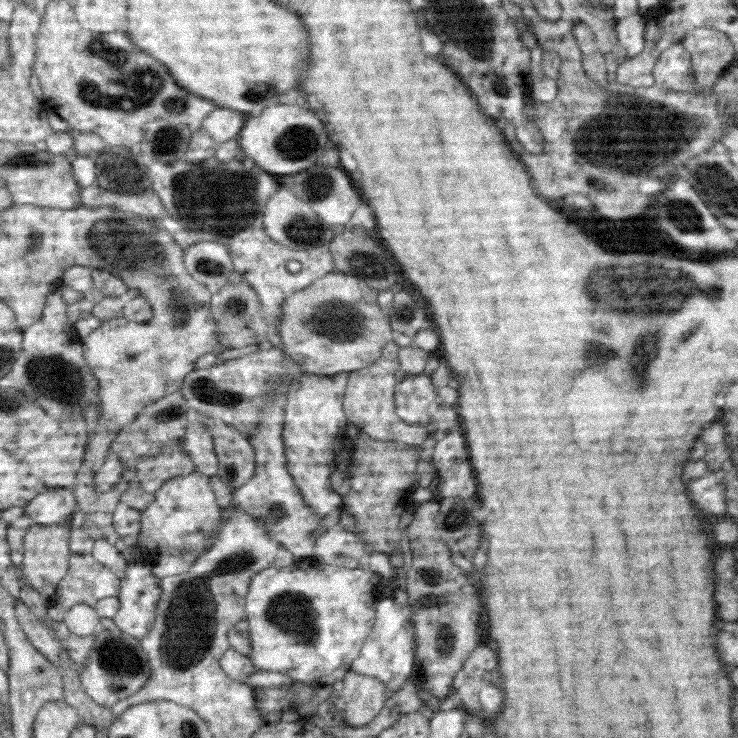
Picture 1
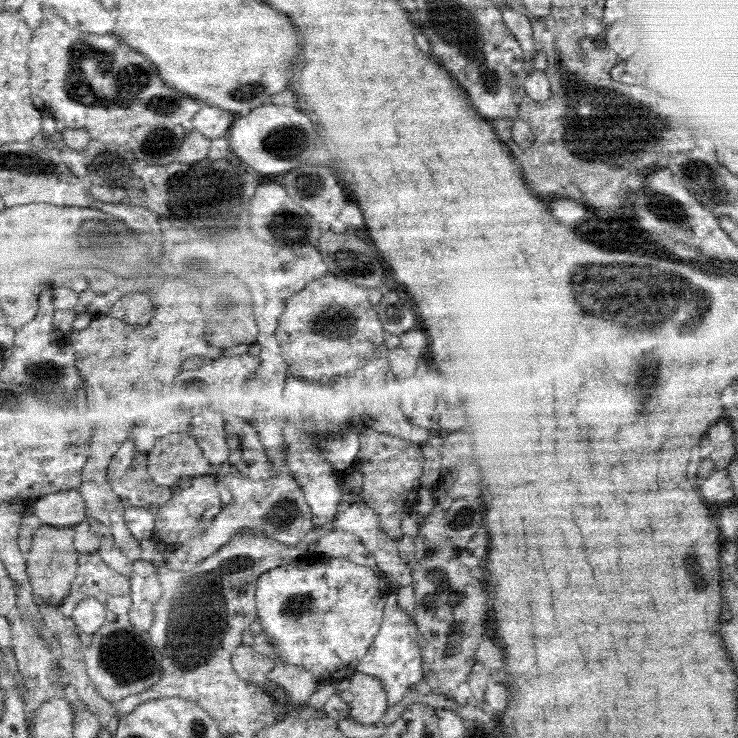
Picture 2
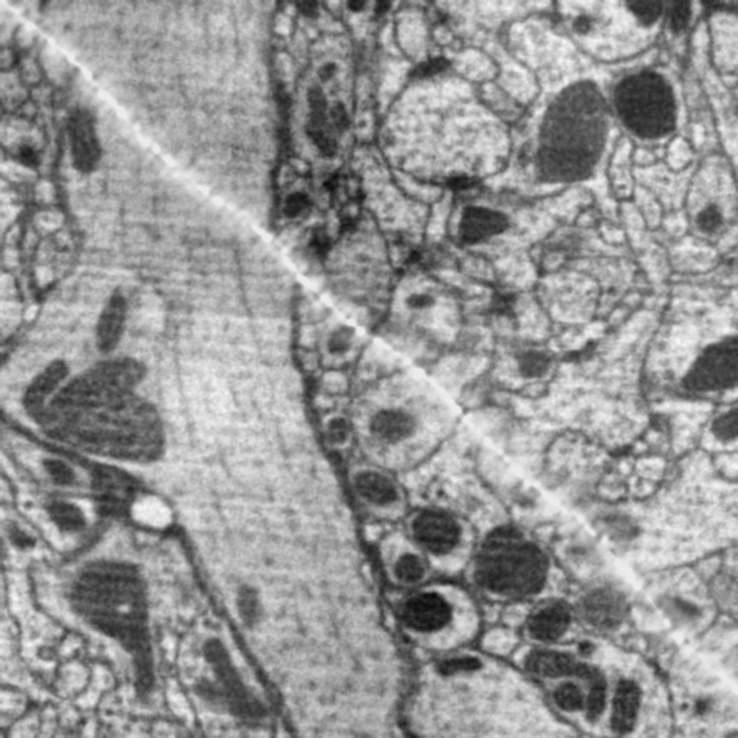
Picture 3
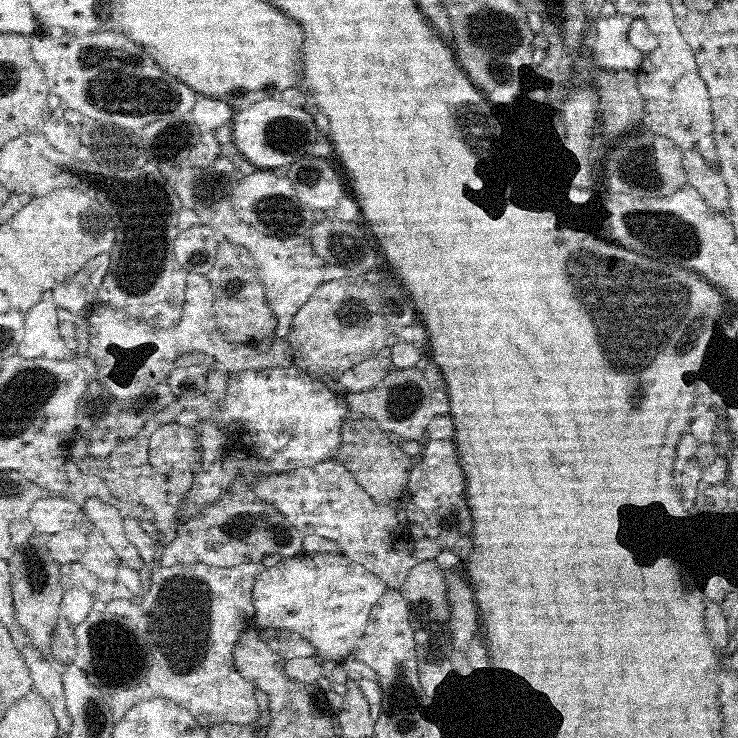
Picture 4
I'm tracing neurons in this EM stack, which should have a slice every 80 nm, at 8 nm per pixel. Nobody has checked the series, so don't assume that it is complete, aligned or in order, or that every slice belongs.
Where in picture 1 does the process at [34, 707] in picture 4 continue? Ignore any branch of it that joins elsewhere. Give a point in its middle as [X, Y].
[53, 726]

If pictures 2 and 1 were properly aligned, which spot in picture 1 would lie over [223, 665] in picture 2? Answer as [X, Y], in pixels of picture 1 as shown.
[214, 666]

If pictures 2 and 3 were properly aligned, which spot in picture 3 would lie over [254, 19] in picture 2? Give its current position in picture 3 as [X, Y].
[441, 736]

